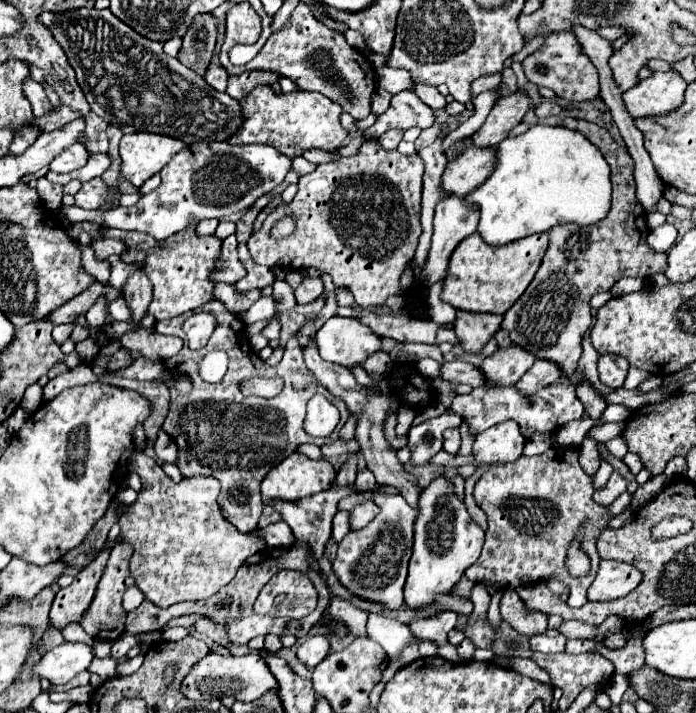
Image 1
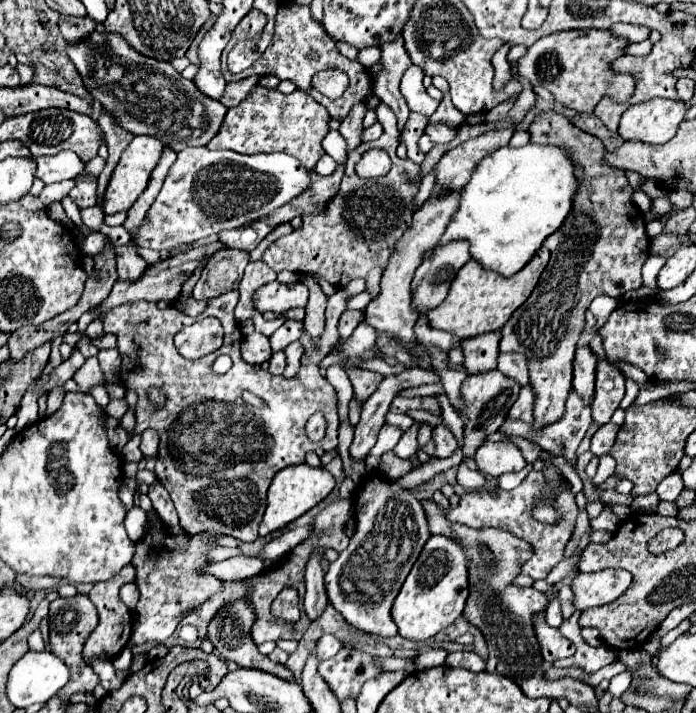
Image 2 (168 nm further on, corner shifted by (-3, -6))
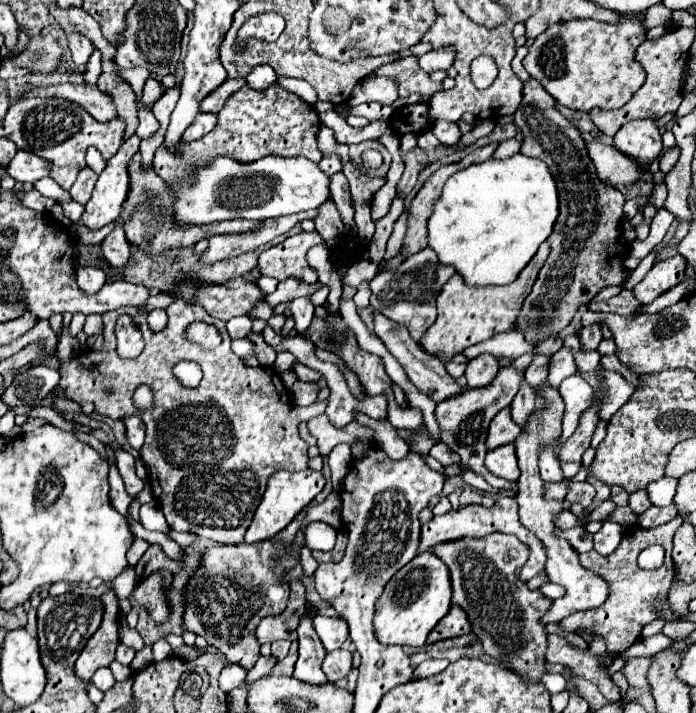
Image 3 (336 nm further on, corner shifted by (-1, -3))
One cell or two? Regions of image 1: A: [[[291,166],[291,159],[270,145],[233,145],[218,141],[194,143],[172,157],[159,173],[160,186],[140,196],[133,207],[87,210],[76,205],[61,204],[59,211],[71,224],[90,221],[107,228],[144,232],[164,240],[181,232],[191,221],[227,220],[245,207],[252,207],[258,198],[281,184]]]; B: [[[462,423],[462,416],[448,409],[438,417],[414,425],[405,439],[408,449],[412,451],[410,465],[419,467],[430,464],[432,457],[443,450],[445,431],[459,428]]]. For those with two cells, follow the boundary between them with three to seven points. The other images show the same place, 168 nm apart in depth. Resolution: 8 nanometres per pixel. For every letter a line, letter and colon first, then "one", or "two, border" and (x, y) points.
A: one
B: one

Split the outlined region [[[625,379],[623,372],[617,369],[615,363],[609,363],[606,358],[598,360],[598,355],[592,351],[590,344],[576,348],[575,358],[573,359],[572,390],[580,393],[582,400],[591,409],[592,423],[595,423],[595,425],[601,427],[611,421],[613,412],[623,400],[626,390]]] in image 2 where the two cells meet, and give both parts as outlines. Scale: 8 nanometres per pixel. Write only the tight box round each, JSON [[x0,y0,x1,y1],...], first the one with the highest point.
[[572,344,598,405],[588,358,625,427]]

